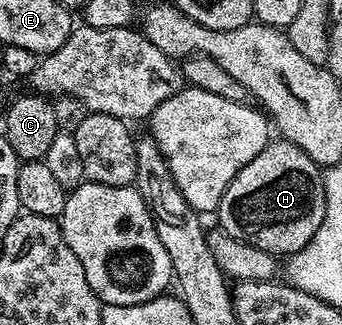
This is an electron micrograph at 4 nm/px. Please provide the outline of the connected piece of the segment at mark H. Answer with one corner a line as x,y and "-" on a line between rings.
274,138
224,190
216,209
217,227
240,242
248,242
248,246
271,252
275,258
288,258
312,242
312,234
324,222
325,209
323,169
295,144

